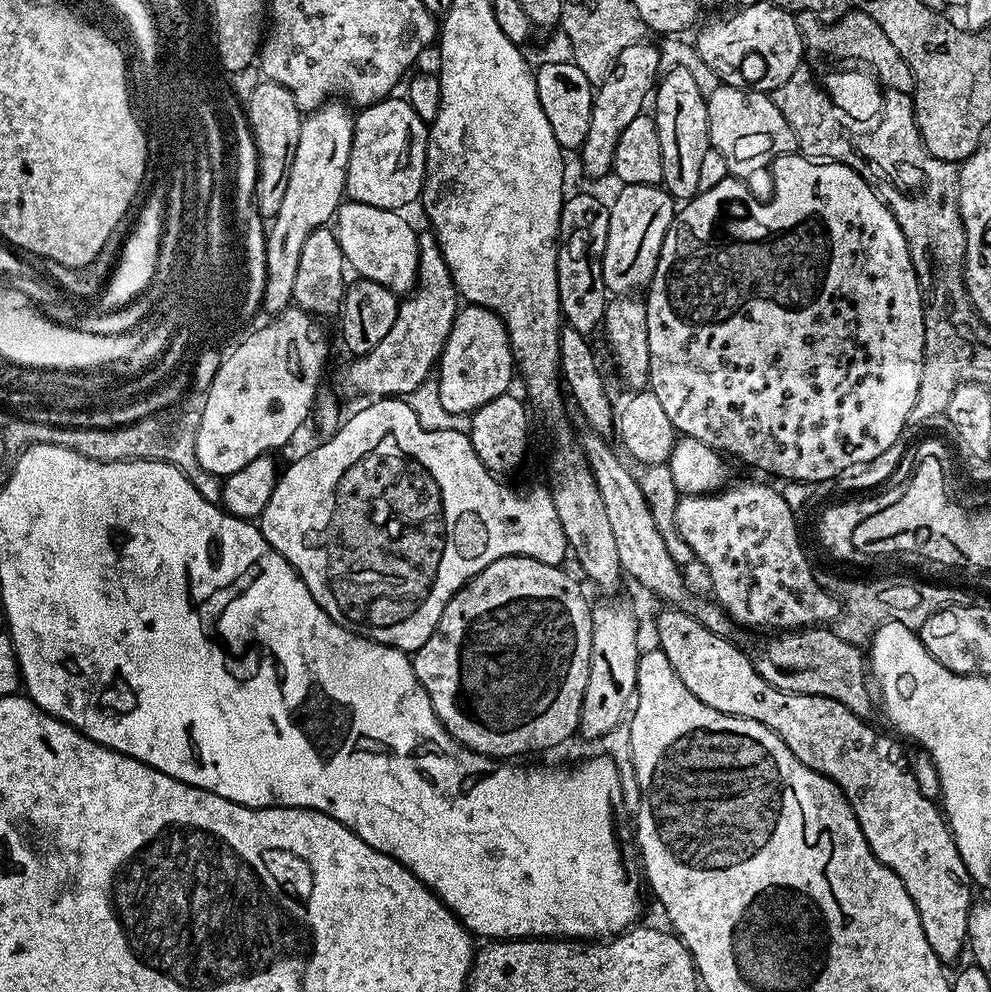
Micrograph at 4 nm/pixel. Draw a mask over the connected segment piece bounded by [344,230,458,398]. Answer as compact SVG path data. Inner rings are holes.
M424 230L419 233L419 241L416 285L399 301L400 309L394 318L394 326L390 326L386 338L382 338L382 342L378 342L374 350L370 350L364 356L355 357L351 361L353 364L344 372L345 378L358 391L365 392L368 398L407 398L414 390L418 390L418 386L422 386L422 382L433 375L458 311L458 293L450 270L440 253L440 247L436 244L436 237L431 231Z

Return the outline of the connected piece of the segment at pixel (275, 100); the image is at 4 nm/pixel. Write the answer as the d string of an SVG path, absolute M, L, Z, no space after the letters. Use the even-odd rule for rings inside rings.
M261 82L246 101L246 123L256 144L257 180L254 205L261 218L271 221L282 206L286 194L286 182L290 182L290 166L294 162L294 150L298 150L298 134L302 113L294 102L294 94L286 86Z

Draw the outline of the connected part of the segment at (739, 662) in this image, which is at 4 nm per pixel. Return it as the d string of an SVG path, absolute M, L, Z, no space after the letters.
M668 606L665 609L656 620L655 643L664 651L666 658L670 658L670 666L674 666L674 674L682 678L686 690L690 690L698 702L706 702L706 706L722 714L750 718L766 726L782 738L798 762L833 780L854 810L858 826L862 826L862 834L872 853L887 868L894 870L898 878L902 878L902 886L906 886L906 894L910 894L918 910L918 918L922 918L922 930L926 930L926 942L930 942L934 954L938 954L938 958L945 962L958 959L960 951L965 951L968 942L968 919L974 903L972 876L966 870L966 862L962 862L962 854L958 854L956 840L952 837L943 811L937 801L935 804L920 789L915 774L908 769L904 761L905 745L895 735L883 736L875 732L867 719L856 716L846 706L842 706L842 702L834 702L834 698L778 690L768 684L762 674L758 674L751 655L747 651L744 653L738 645L731 644L728 636L719 636L714 634L714 630L706 630L706 626L702 626L702 622L698 622L691 611L683 612L683 607Z

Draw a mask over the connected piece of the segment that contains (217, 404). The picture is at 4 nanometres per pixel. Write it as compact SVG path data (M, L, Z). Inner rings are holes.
M289 306L285 312L278 313L277 316L271 317L267 321L269 324L265 328L260 328L257 332L252 332L229 356L225 355L221 359L218 366L218 374L214 374L211 384L208 385L204 396L204 408L199 409L200 425L198 426L198 434L196 435L196 453L198 454L198 462L202 466L202 470L206 470L210 474L221 478L234 474L238 470L242 470L242 466L246 466L250 462L254 462L254 458L265 454L275 453L275 448L280 448L300 427L304 424L304 419L311 417L314 412L314 405L318 399L318 391L316 387L320 384L320 375L324 372L324 359L328 356L328 340L324 337L324 332L319 328L317 321L308 313L303 312L301 308Z

